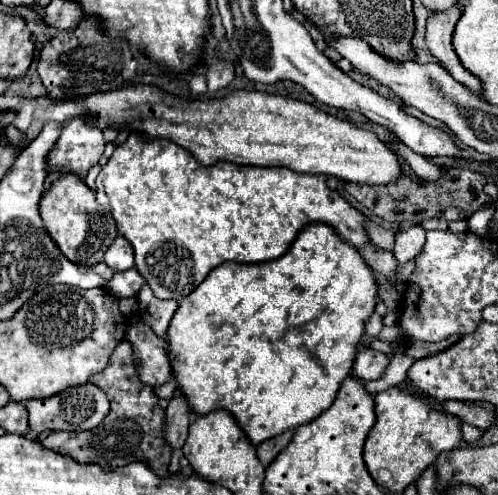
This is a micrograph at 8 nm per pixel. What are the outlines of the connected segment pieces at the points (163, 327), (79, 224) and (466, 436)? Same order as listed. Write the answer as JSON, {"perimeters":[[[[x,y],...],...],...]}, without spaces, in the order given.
{"perimeters":[[[[142,285],[140,293],[138,293],[138,313],[142,319],[148,321],[148,325],[152,327],[152,331],[158,337],[166,337],[170,319],[174,315],[174,311],[178,309],[176,301],[160,301],[154,297],[152,289],[148,289],[148,285]]],[[[60,175],[50,191],[44,193],[40,201],[40,217],[52,241],[64,253],[64,257],[76,265],[92,267],[104,259],[104,253],[112,239],[116,239],[118,231],[110,217],[110,213],[96,201],[94,193],[80,181],[80,177]]],[[[460,423],[460,431],[462,431],[462,439],[466,441],[466,443],[472,443],[472,441],[476,441],[476,439],[480,439],[480,435],[482,435],[482,431],[478,431],[474,425],[468,425],[468,423]]]]}

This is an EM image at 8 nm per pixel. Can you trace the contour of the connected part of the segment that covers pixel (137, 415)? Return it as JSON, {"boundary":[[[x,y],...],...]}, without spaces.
{"boundary":[[[120,341],[116,345],[114,353],[110,355],[108,367],[100,373],[94,373],[90,381],[98,385],[110,401],[110,413],[106,415],[106,419],[92,431],[48,431],[36,435],[36,441],[44,449],[66,455],[76,463],[96,463],[104,471],[114,471],[116,467],[130,465],[134,461],[146,461],[158,477],[166,477],[172,449],[170,445],[166,445],[162,435],[164,411],[158,407],[158,397],[154,395],[152,387],[144,385],[136,377],[136,367],[132,365],[132,347],[128,345],[128,341]]]}

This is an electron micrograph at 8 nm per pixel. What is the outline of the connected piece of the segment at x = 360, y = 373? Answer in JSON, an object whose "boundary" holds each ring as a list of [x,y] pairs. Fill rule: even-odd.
{"boundary":[[[358,349],[350,375],[360,379],[360,381],[364,381],[364,383],[372,381],[372,379],[378,379],[384,373],[384,369],[388,367],[388,361],[390,359],[380,351]]]}

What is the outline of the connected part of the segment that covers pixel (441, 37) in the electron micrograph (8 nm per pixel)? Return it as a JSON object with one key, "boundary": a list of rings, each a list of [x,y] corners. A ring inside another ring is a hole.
{"boundary":[[[454,5],[454,7],[438,11],[438,13],[432,11],[428,25],[426,25],[426,45],[428,45],[430,53],[440,61],[440,65],[458,83],[462,83],[472,93],[480,93],[480,81],[476,77],[472,77],[472,73],[464,71],[464,67],[460,65],[460,59],[456,57],[456,53],[452,49],[452,33],[462,15],[462,9],[464,9],[462,5]]]}

